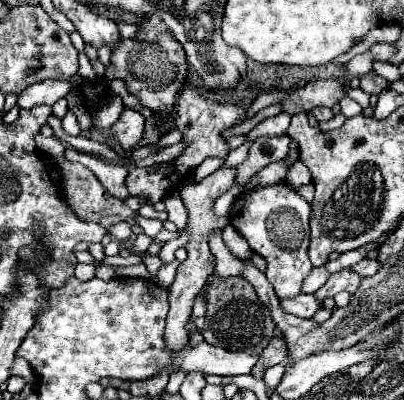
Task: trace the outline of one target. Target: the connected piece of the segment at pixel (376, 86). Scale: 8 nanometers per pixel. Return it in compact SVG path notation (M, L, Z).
M368 72L368 74L362 78L360 88L362 88L364 92L368 92L368 94L380 94L382 90L388 90L386 84L388 84L388 82L386 82L382 76L378 76L376 72Z

